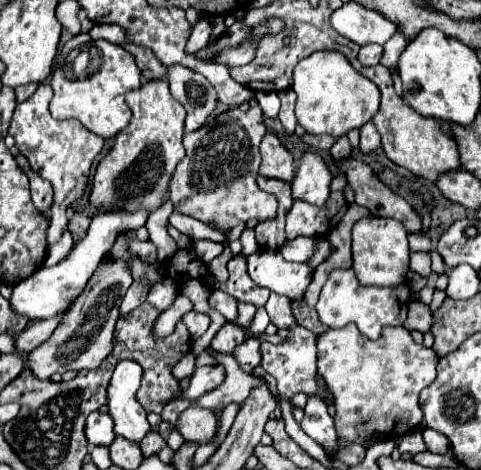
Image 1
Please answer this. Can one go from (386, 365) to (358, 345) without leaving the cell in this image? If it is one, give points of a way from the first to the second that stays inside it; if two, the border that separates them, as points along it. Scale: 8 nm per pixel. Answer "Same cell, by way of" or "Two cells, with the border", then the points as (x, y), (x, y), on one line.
Same cell, by way of (370, 362)

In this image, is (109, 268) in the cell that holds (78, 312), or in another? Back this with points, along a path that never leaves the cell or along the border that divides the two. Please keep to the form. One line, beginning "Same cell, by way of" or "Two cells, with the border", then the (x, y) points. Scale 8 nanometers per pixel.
Same cell, by way of (78, 306), (88, 299)

